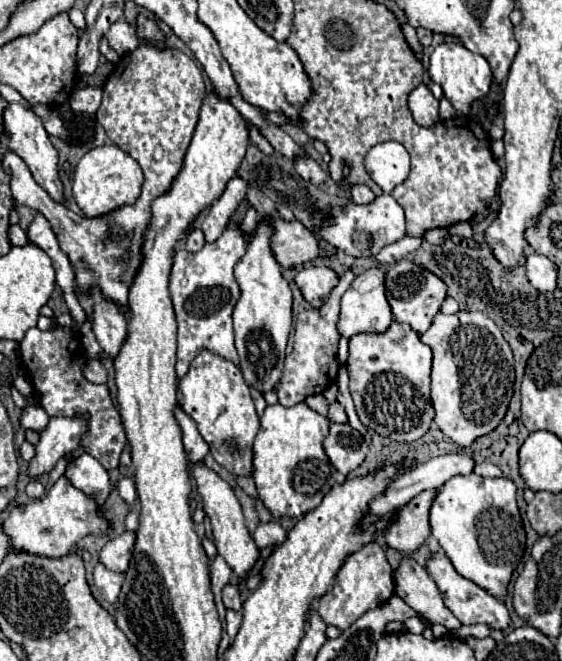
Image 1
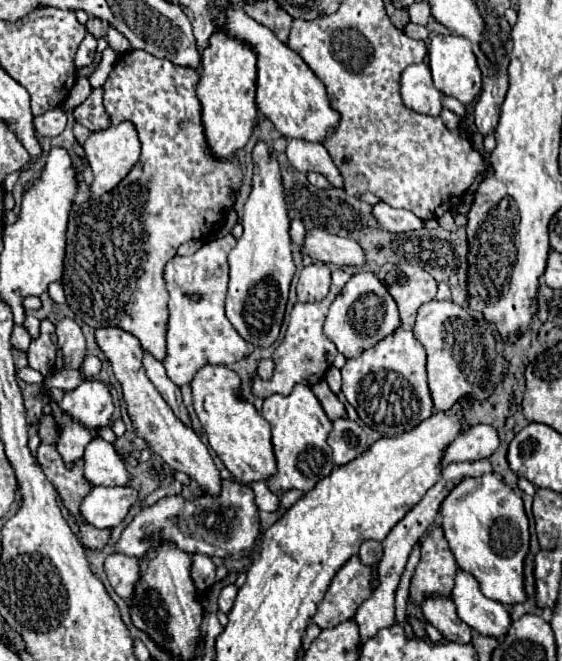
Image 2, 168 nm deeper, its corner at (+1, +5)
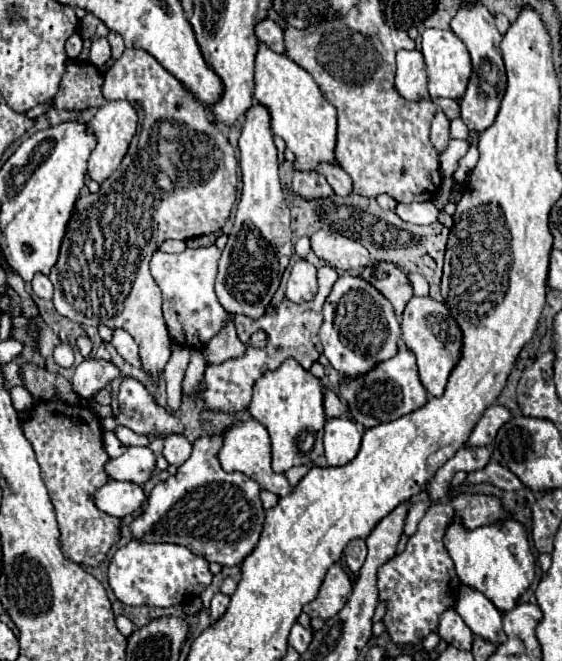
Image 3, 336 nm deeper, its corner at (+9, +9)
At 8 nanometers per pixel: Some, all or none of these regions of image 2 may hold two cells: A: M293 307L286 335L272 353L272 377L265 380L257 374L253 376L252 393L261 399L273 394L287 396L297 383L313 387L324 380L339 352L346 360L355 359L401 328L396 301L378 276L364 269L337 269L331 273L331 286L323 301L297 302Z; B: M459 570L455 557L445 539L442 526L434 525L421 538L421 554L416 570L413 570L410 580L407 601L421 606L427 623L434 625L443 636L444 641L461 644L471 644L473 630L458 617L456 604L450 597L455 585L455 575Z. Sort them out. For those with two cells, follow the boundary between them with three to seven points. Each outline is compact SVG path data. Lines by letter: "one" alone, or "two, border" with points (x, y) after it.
A: two, border (354, 271), (329, 305), (322, 325), (323, 334), (335, 346), (338, 352)
B: two, border (449, 597), (443, 595), (428, 597), (421, 606)

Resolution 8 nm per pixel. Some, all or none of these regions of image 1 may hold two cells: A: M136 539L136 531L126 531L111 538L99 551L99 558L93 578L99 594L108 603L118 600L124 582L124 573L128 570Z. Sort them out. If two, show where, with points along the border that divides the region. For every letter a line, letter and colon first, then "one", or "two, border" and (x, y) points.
A: two, border (99, 562), (112, 571), (123, 573)

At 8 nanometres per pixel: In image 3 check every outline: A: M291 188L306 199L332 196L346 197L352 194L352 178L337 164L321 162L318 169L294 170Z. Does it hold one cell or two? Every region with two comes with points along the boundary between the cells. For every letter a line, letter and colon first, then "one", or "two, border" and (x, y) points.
A: two, border (318, 169), (326, 181), (333, 193)

